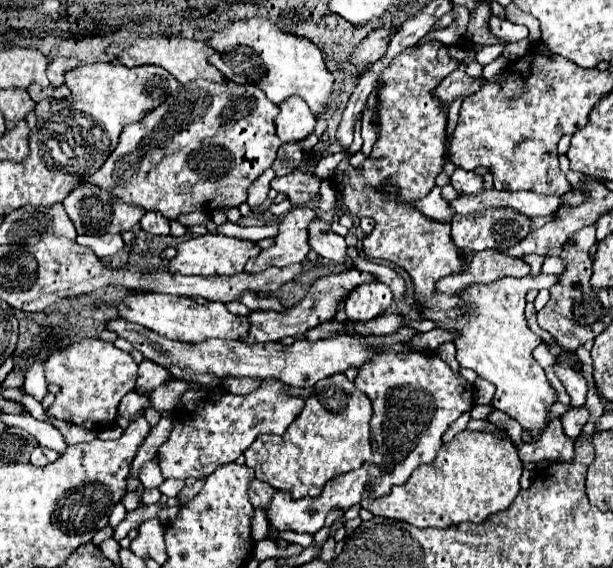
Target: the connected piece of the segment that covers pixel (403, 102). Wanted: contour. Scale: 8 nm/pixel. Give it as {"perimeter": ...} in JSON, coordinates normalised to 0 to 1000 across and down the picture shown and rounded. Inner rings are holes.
{"perimeter":[[[692,74],[649,95],[617,130],[617,246],[604,271],[610,282],[594,282],[587,296],[558,282],[538,320],[558,345],[558,359],[577,380],[604,380],[613,391],[610,405],[591,423],[594,451],[643,461],[669,482],[675,496],[675,528],[688,539],[685,556],[705,563],[715,577],[744,588],[741,606],[750,644],[767,648],[783,665],[803,673],[809,680],[803,715],[845,739],[874,775],[894,746],[894,722],[907,708],[907,690],[894,676],[884,644],[868,630],[868,616],[884,606],[884,599],[865,581],[855,560],[855,539],[861,511],[897,507],[910,496],[910,486],[861,482],[855,489],[816,489],[799,500],[767,500],[760,511],[721,525],[711,511],[711,496],[724,486],[757,479],[763,461],[734,419],[734,391],[705,391],[675,363],[679,352],[692,349],[708,331],[728,271],[731,208],[705,158],[747,116],[750,109],[734,102],[731,81],[721,74]],[[630,327],[649,331],[643,352],[633,352]]]}

